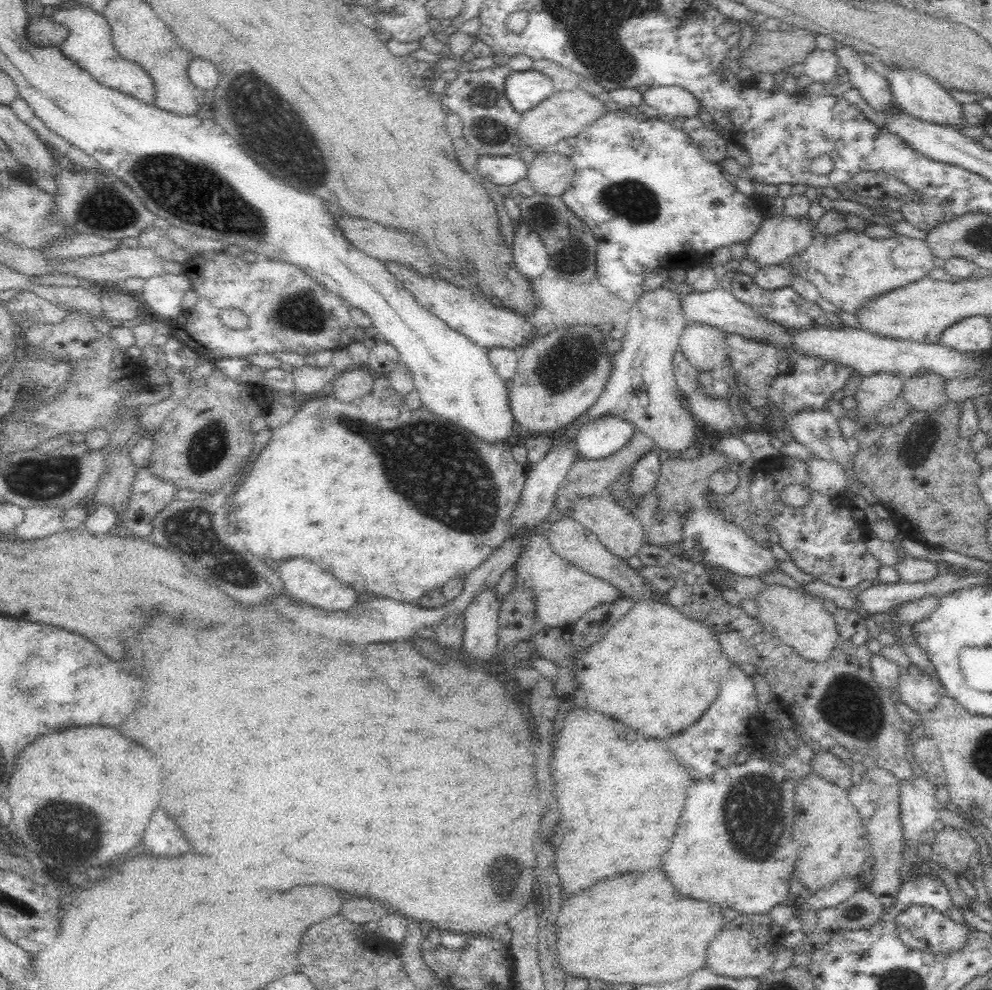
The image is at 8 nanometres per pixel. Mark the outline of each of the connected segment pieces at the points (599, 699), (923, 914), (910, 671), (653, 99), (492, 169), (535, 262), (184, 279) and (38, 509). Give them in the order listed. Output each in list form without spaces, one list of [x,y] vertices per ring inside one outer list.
[[[640,600],[634,602],[632,608],[628,610],[626,614],[606,634],[604,638],[598,640],[594,644],[591,644],[584,653],[584,656],[580,659],[580,669],[575,674],[576,678],[584,692],[586,692],[586,700],[588,700],[588,706],[592,710],[598,710],[602,714],[608,714],[620,722],[624,722],[626,726],[632,726],[634,730],[640,730],[642,734],[646,736],[652,736],[652,738],[668,738],[684,728],[688,728],[692,723],[696,722],[700,718],[700,714],[704,714],[704,710],[716,700],[718,694],[718,686],[721,682],[720,676],[723,676],[731,665],[731,661],[725,655],[724,649],[717,639],[717,636],[705,625],[697,620],[692,620],[685,614],[682,614],[676,607],[669,605],[666,602],[659,600]]]
[[[912,906],[896,917],[896,926],[901,942],[912,950],[949,955],[956,953],[966,944],[974,929],[964,919],[956,922],[930,906]]]
[[[910,664],[899,667],[899,686],[896,688],[898,700],[922,716],[932,710],[941,699],[943,693],[937,689],[932,676],[918,665]]]
[[[652,86],[642,92],[644,104],[658,110],[660,115],[677,117],[696,117],[700,103],[692,93],[671,86]]]
[[[479,155],[476,160],[475,176],[497,186],[513,186],[518,180],[527,178],[528,161],[519,155]]]
[[[526,224],[514,227],[514,262],[524,277],[539,278],[549,268],[549,256],[540,235]]]
[[[164,273],[145,279],[139,296],[160,318],[173,318],[183,310],[182,301],[187,290],[193,288],[186,273]]]
[[[30,506],[23,508],[23,522],[16,528],[14,538],[34,540],[56,534],[61,527],[62,507]]]

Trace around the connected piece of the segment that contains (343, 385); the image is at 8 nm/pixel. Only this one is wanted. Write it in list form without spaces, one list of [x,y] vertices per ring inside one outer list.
[[[356,367],[343,371],[330,382],[327,391],[339,402],[353,402],[368,395],[373,388],[373,372],[367,367]]]

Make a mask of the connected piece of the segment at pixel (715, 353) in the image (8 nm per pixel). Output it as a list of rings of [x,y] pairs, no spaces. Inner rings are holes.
[[[692,324],[685,328],[679,347],[693,367],[718,375],[719,369],[729,359],[729,346],[725,342],[725,336],[712,326]]]

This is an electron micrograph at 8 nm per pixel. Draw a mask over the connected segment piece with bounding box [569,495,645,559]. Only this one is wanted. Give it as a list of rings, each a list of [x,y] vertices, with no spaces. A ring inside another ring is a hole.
[[[596,495],[586,497],[576,497],[572,502],[572,512],[570,517],[578,523],[594,530],[601,535],[600,543],[602,543],[608,551],[614,553],[616,557],[623,559],[634,556],[640,547],[645,543],[644,529],[637,518],[630,514],[627,508],[621,507],[606,495]]]

